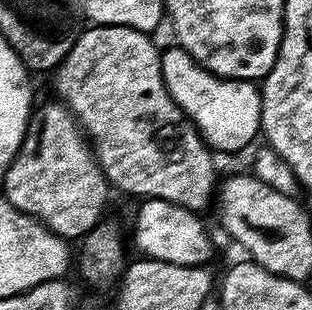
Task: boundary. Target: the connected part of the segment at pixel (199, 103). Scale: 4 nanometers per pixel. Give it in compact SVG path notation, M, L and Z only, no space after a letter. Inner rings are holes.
M179 46L164 48L160 57L162 78L168 93L196 125L197 132L209 149L240 152L255 136L261 135L260 88L251 80L224 80L215 76Z

